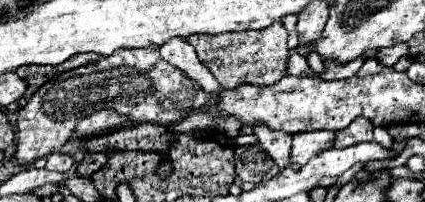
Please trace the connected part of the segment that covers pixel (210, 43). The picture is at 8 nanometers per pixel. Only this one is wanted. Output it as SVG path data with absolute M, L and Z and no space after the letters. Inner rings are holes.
M277 21L263 31L235 31L235 33L223 33L223 35L195 35L195 37L189 37L187 43L195 47L199 59L211 69L211 73L215 77L219 77L219 83L225 89L235 89L241 83L273 85L283 75L287 75L287 59L289 59L287 35L289 33L283 27L283 23Z

